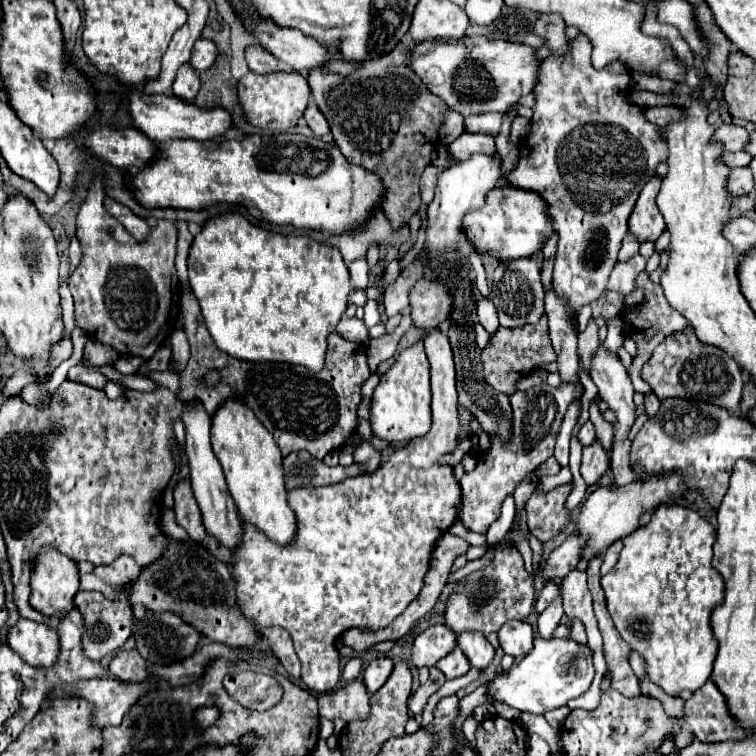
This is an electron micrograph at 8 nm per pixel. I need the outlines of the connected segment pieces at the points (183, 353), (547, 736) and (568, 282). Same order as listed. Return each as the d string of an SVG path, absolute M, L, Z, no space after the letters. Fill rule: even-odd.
M178 330L178 332L172 334L170 342L172 342L172 354L176 356L174 362L178 362L178 364L176 364L176 368L178 368L176 372L180 372L180 370L184 370L184 366L186 366L186 362L188 362L188 354L190 354L188 338L186 338L186 334L184 334L182 330Z
M524 712L524 714L520 716L520 722L526 726L528 732L534 732L534 734L542 736L542 738L548 742L548 746L550 746L552 752L560 752L560 734L558 734L558 730L554 730L554 728L544 720L544 716Z
M578 34L572 42L572 50L566 56L550 56L540 66L540 78L534 88L536 104L530 120L530 132L526 142L520 146L520 158L506 180L510 186L530 190L542 196L548 206L548 216L554 230L560 236L558 254L554 264L554 288L568 302L572 312L582 304L594 302L606 292L610 270L616 266L622 238L628 232L628 218L638 200L642 186L654 176L660 162L668 158L668 146L658 138L658 126L650 124L642 116L642 108L628 102L632 92L632 76L624 62L610 62L602 70L594 70L590 62L590 38ZM576 164L592 164L590 172L572 178Z

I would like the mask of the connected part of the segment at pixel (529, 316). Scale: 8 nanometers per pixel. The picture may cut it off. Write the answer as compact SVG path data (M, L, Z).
M542 252L530 258L518 258L514 262L500 262L494 270L494 282L490 284L490 298L498 310L500 326L518 328L524 324L534 324L544 316L544 288L540 282Z

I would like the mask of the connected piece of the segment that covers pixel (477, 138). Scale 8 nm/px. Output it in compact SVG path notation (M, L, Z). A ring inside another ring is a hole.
M462 132L454 142L450 142L448 150L450 150L450 154L456 160L466 160L466 158L470 158L476 152L480 152L480 154L494 154L496 146L494 146L494 138L490 138L486 134Z

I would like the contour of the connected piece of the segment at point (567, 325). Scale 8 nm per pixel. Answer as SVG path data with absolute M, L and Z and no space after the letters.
M554 288L546 290L546 316L550 340L558 356L558 374L564 382L578 382L578 332L572 324L570 310L566 310L566 302L554 294Z

